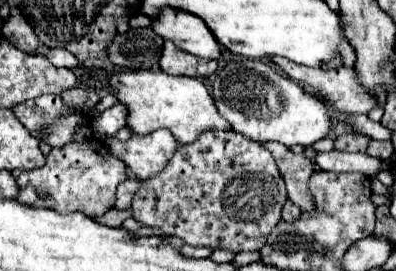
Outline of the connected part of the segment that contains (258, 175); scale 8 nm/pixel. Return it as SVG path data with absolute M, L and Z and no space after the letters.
M207 129L193 143L181 145L159 175L143 181L133 201L133 217L189 245L241 253L263 247L267 233L281 221L285 201L281 173L261 143L235 131Z

